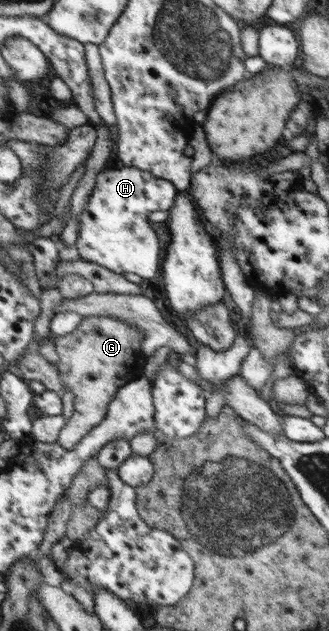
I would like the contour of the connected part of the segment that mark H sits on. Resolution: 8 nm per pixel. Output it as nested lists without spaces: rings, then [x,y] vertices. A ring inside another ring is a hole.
[[[110,165],[100,171],[95,178],[94,190],[88,197],[88,202],[78,216],[78,238],[75,246],[83,260],[95,262],[118,274],[131,272],[144,278],[153,279],[160,264],[160,242],[156,232],[150,227],[149,212],[168,211],[174,206],[179,190],[167,180],[149,176],[140,168]]]

